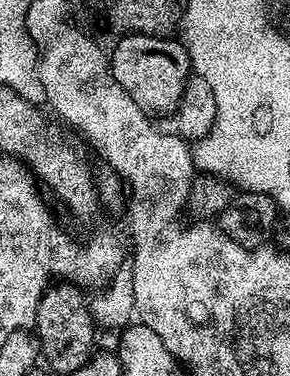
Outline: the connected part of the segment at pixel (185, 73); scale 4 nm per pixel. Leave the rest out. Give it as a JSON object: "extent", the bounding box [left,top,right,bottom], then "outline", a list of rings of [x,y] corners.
{"extent":[109,34,193,116],"outline":[[[124,34],[118,41],[109,50],[111,71],[117,84],[121,84],[121,88],[129,92],[133,104],[137,104],[137,108],[141,108],[149,116],[174,115],[193,74],[187,47],[174,37],[158,38],[148,34]]]}

